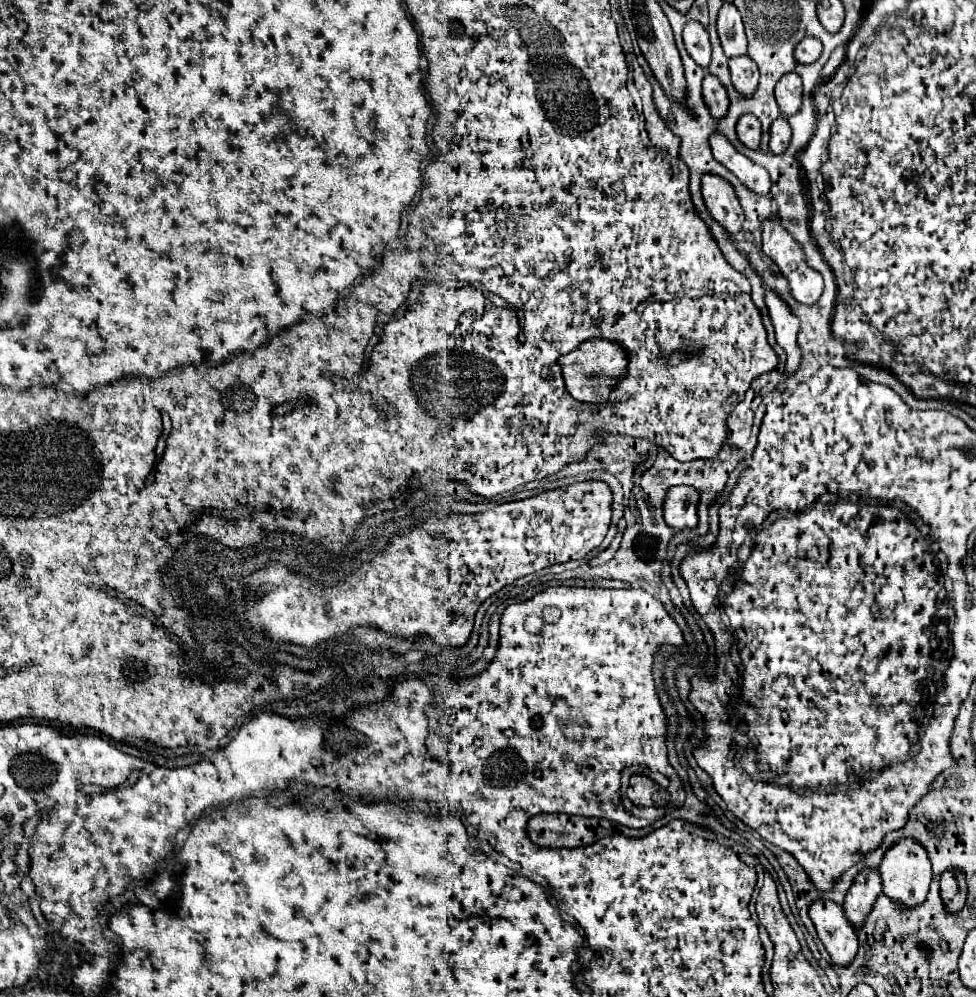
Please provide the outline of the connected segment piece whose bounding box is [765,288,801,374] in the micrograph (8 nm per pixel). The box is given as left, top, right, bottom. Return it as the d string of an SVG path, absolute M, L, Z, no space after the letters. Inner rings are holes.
M765 288L765 304L769 308L769 316L775 326L775 336L777 344L785 350L787 354L787 374L795 372L801 360L801 352L797 346L797 330L799 330L799 320L791 314L789 306L769 288Z

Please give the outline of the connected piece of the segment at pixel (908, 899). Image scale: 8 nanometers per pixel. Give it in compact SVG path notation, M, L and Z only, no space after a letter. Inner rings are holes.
M903 838L893 848L889 848L879 866L879 874L881 874L883 894L887 894L887 898L895 898L895 902L907 908L915 908L919 902L927 898L929 884L931 884L931 862L925 850L915 840Z

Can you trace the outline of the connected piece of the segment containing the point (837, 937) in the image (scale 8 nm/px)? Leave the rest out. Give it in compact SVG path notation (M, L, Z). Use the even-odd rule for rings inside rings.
M817 900L809 908L809 916L833 964L849 966L857 954L857 934L847 922L843 908L835 902Z

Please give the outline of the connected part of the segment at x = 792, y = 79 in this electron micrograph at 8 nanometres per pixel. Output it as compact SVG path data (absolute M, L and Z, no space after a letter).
M785 74L775 86L775 100L785 118L797 114L803 106L801 78L797 74Z

